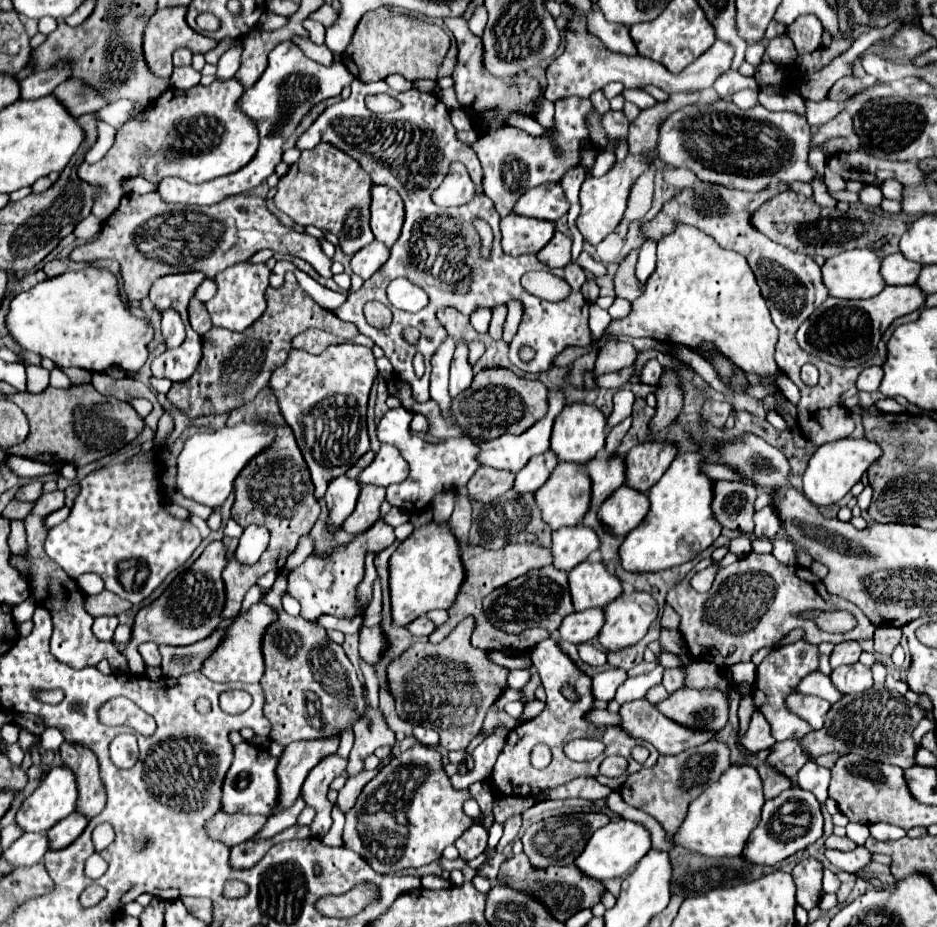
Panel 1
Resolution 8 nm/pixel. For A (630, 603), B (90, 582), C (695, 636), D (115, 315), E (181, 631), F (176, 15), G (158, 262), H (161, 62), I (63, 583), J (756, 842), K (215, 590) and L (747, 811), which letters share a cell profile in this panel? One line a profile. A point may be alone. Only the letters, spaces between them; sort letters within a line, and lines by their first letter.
A
B
C
D
E K
F H
G
I
J
L

